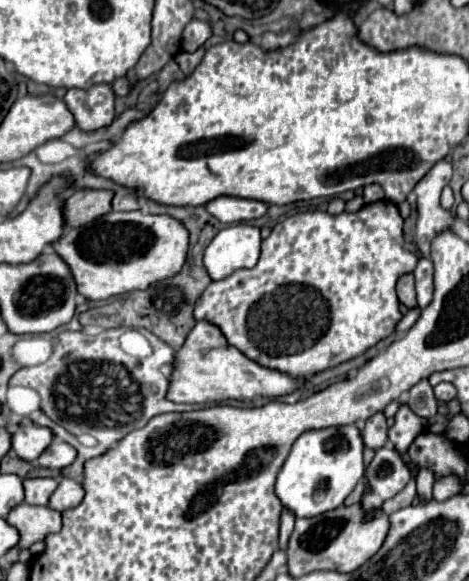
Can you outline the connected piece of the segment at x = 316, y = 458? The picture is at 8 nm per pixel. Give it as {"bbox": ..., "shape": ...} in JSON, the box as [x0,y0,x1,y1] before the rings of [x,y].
{"bbox":[275,424,363,518],"shape":[[[357,424],[307,430],[295,440],[277,476],[275,492],[283,506],[295,512],[297,518],[313,518],[341,506],[363,478],[363,472],[363,438]]]}

